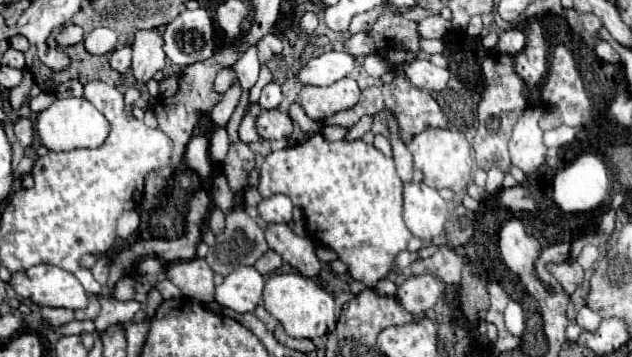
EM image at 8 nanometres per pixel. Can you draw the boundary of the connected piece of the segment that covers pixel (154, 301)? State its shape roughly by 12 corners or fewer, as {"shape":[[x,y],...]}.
{"shape":[[157,288],[149,290],[147,316],[155,316],[155,310],[163,302]]}

